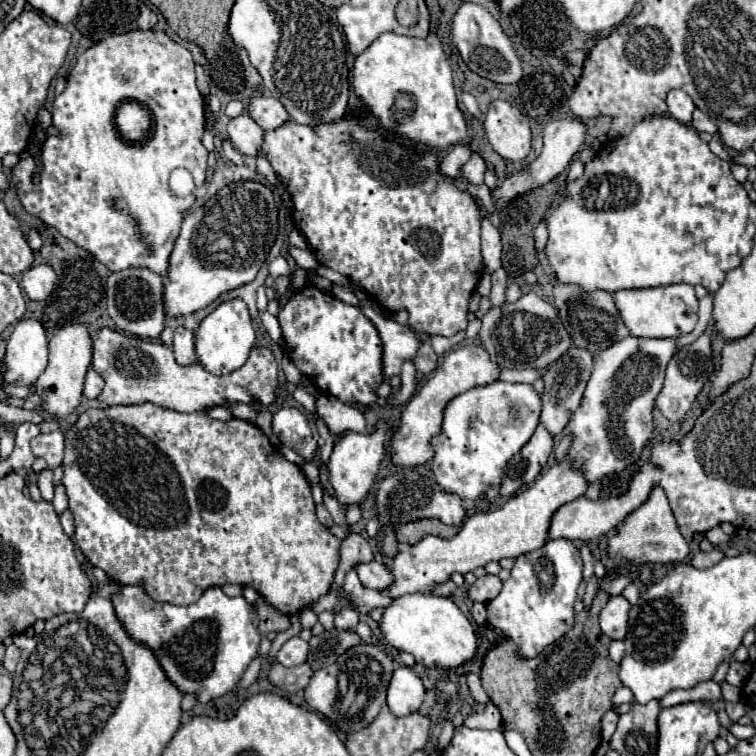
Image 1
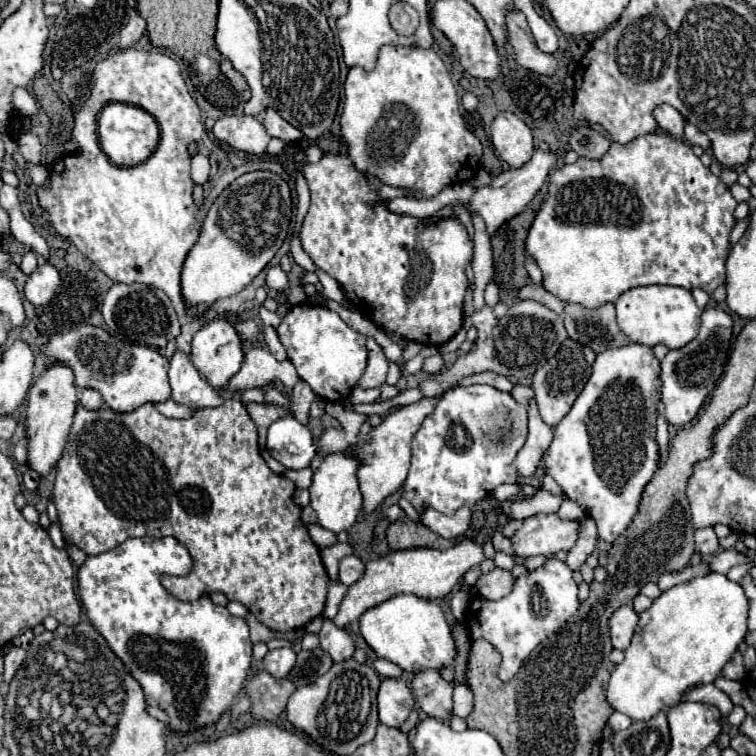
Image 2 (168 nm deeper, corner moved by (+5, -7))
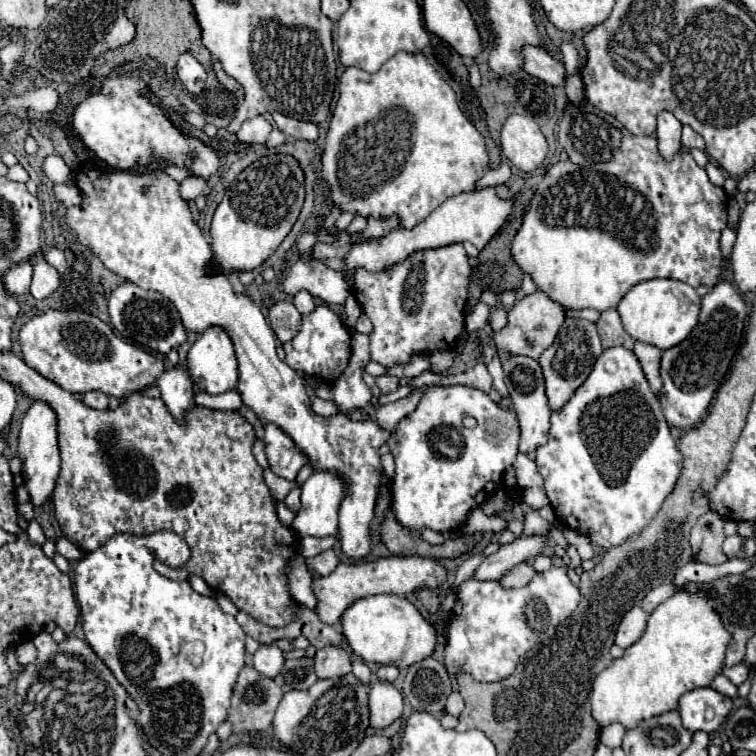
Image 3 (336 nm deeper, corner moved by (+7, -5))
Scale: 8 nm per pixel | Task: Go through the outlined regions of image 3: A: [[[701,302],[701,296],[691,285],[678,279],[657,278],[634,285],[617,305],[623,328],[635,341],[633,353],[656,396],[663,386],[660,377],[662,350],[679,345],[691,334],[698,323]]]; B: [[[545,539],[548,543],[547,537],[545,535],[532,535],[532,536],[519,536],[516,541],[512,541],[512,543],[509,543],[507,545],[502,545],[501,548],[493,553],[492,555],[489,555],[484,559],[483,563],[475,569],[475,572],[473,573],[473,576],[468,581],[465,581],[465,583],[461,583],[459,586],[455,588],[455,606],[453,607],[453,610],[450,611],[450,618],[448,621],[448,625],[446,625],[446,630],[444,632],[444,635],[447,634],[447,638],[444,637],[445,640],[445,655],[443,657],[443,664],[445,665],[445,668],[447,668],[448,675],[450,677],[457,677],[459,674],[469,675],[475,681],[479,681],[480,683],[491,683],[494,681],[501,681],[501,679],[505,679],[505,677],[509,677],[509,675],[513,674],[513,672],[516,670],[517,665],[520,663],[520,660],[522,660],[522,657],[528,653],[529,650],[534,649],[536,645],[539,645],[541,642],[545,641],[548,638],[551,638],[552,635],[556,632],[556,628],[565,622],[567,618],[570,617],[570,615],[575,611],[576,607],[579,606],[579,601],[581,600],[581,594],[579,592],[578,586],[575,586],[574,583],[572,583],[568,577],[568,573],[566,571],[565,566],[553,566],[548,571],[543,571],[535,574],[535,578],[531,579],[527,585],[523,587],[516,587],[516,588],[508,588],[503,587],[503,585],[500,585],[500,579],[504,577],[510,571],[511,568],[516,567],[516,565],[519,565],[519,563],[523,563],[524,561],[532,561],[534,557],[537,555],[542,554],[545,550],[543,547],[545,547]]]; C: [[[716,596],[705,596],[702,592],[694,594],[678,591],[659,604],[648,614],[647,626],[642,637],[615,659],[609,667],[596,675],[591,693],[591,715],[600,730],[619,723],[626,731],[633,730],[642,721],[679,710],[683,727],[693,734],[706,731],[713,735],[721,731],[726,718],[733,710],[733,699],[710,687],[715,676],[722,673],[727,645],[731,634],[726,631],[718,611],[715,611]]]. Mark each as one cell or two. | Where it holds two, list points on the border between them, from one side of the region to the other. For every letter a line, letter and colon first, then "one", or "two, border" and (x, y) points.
A: two, border (635, 342), (639, 340), (653, 344), (661, 350)
B: two, border (472, 578), (486, 579), (499, 580)
C: two, border (709, 687), (698, 686), (688, 690), (678, 700), (678, 709)

